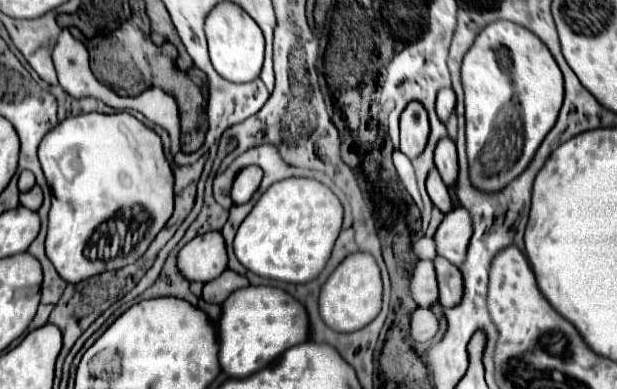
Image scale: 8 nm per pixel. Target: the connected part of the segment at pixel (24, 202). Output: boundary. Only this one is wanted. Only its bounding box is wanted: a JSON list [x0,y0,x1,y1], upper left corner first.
[19,186,43,210]

